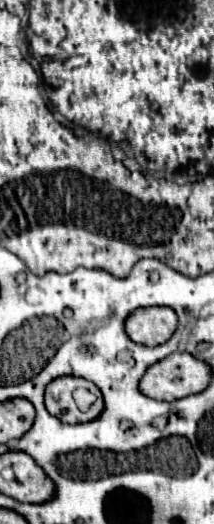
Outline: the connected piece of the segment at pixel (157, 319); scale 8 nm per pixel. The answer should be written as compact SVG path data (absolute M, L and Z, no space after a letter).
M146 307L130 315L126 321L126 333L136 343L156 347L174 335L176 325L178 317L170 307Z

